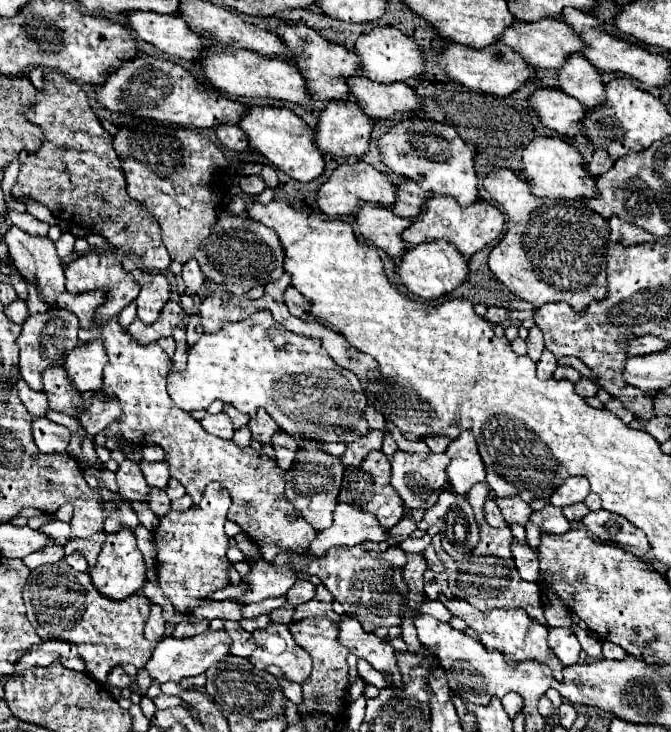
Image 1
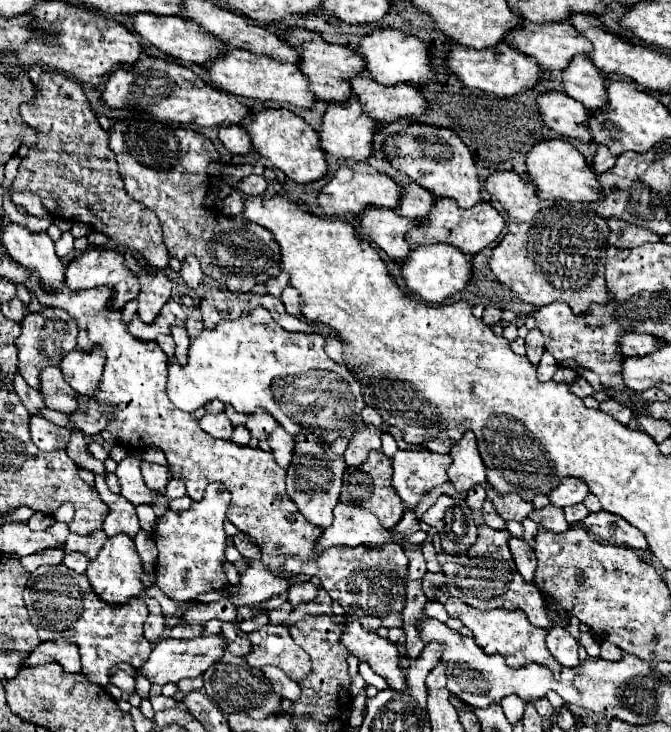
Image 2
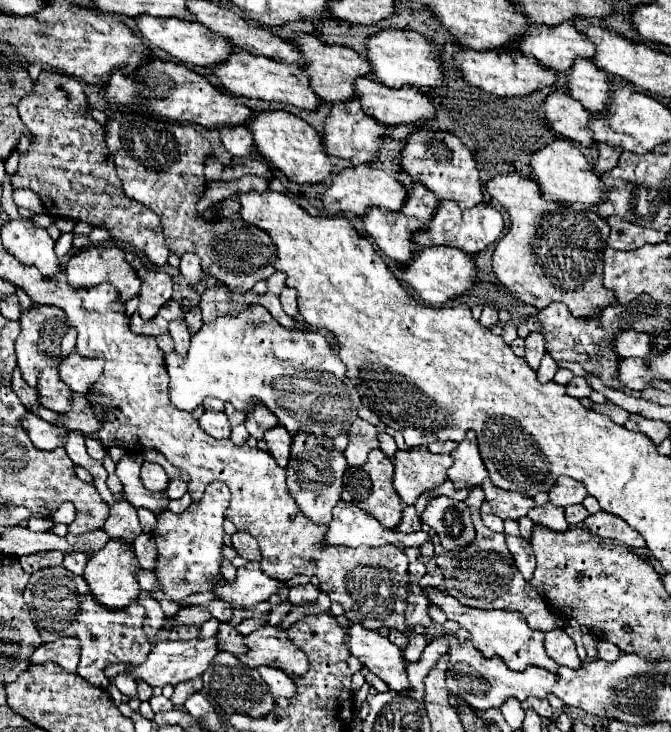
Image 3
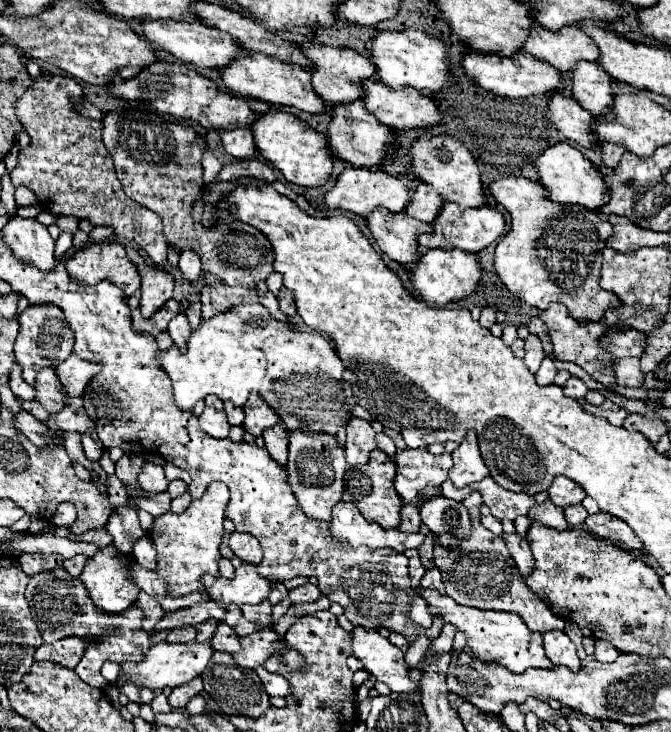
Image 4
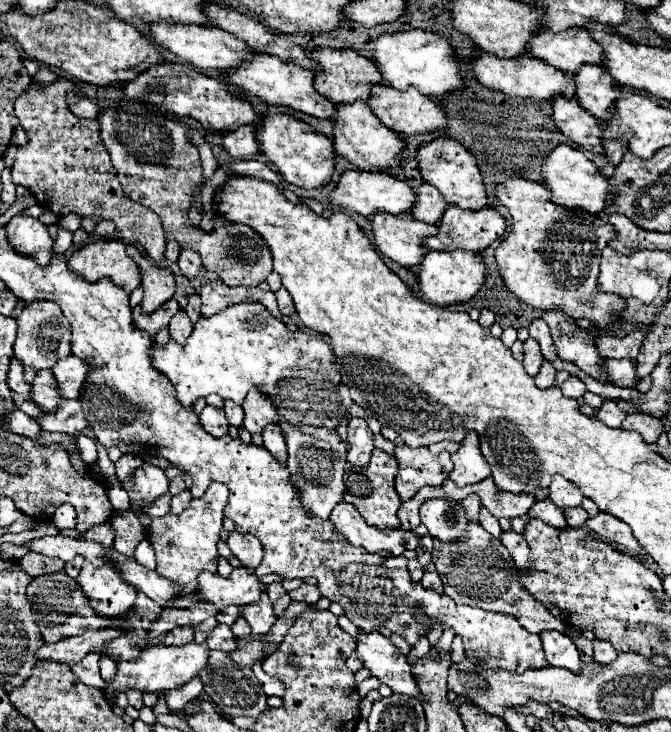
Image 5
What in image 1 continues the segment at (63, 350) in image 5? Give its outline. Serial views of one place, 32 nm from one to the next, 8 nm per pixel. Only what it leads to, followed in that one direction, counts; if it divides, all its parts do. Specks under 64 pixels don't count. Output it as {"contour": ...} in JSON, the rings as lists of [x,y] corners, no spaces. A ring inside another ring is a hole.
{"contour":[[[52,308],[44,314],[32,314],[22,324],[22,334],[16,340],[20,348],[20,376],[28,382],[32,390],[42,390],[40,384],[40,372],[44,368],[52,366],[52,362],[64,362],[64,356],[68,356],[68,350],[76,348],[78,344],[78,324],[76,318],[64,310],[64,308]]]}

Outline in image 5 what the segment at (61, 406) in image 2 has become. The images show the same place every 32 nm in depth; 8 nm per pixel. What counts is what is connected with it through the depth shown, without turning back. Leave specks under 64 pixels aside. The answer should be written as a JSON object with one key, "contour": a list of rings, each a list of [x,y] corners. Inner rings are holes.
{"contour":[[[44,370],[44,372],[38,372],[34,382],[32,382],[32,394],[30,394],[30,400],[40,406],[44,412],[54,412],[58,402],[60,402],[60,396],[56,392],[56,382],[52,380],[52,370]]]}

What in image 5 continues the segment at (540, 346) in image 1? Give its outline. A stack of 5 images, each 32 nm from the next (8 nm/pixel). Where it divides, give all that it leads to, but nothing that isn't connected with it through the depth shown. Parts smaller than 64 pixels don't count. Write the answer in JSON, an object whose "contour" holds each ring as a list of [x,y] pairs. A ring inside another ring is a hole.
{"contour":[[[528,338],[528,340],[524,342],[524,360],[522,360],[526,374],[534,378],[534,376],[538,374],[540,366],[542,366],[542,360],[544,360],[544,358],[542,358],[542,352],[540,352],[538,342],[536,342],[534,338]]]}

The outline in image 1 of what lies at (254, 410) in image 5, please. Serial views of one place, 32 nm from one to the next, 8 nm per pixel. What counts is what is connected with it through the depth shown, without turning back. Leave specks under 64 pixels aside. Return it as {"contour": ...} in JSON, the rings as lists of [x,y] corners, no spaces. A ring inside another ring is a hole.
{"contour":[[[260,410],[254,418],[250,418],[248,428],[252,432],[252,440],[258,440],[260,444],[268,444],[272,438],[272,432],[276,432],[278,424],[274,422],[274,418],[268,412]]]}

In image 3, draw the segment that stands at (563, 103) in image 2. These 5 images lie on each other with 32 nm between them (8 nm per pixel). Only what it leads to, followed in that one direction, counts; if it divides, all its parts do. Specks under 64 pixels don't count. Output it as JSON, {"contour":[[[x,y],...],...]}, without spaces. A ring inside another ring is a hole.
{"contour":[[[552,92],[544,100],[544,110],[550,126],[558,134],[562,134],[568,140],[580,142],[582,146],[594,146],[594,138],[588,128],[592,114],[584,110],[584,106],[578,100],[574,100],[566,92]]]}

